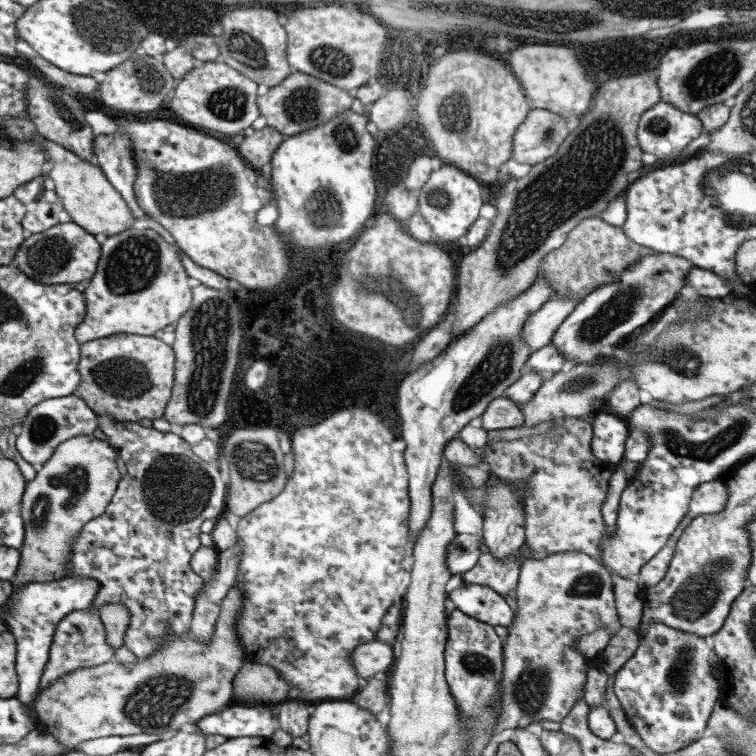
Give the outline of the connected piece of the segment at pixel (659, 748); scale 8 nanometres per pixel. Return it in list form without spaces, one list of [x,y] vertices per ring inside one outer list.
[[[650,622],[644,630],[644,636],[639,636],[634,653],[613,673],[613,693],[633,730],[654,753],[675,752],[707,734],[706,722],[719,694],[718,684],[708,665],[711,657],[712,645],[708,637]]]

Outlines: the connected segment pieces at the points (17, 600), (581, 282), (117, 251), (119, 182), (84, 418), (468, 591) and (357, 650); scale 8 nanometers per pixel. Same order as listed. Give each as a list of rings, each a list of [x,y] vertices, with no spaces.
[[[65,576],[49,582],[21,585],[6,599],[8,611],[4,614],[4,623],[8,624],[16,646],[14,669],[18,686],[14,697],[19,702],[27,704],[36,696],[57,623],[70,612],[87,609],[93,600],[97,586],[95,580],[86,576]]]
[[[598,216],[585,218],[568,232],[559,248],[543,256],[538,276],[544,276],[552,288],[551,298],[574,298],[580,301],[598,286],[617,282],[630,264],[642,256],[654,253],[653,249],[634,243],[621,227],[604,223]]]
[[[127,229],[115,236],[107,237],[100,244],[100,257],[89,285],[81,292],[85,303],[83,320],[74,328],[74,337],[81,343],[102,339],[111,335],[135,334],[151,336],[168,324],[174,325],[191,306],[192,282],[187,276],[176,246],[165,242],[152,229]]]
[[[119,131],[99,134],[93,137],[92,153],[95,154],[97,166],[127,203],[134,218],[143,218],[145,212],[137,204],[134,193],[136,166],[130,136]]]
[[[72,394],[38,402],[34,408],[26,413],[24,419],[16,429],[15,449],[29,464],[43,464],[49,460],[55,447],[65,440],[75,436],[90,436],[97,429],[95,414],[85,402]]]
[[[463,583],[451,590],[447,597],[457,610],[467,616],[493,626],[509,626],[513,612],[501,595],[480,584]]]
[[[373,640],[355,645],[355,648],[352,648],[350,659],[356,675],[358,678],[360,678],[359,684],[362,685],[366,678],[373,676],[375,673],[386,673],[388,670],[390,670],[394,659],[391,652],[391,645],[392,643]]]

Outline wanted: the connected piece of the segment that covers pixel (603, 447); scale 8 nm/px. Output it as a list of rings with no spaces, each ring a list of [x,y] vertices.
[[[596,411],[589,416],[592,438],[591,452],[601,462],[617,463],[622,457],[623,446],[629,429],[622,419],[605,411]]]

